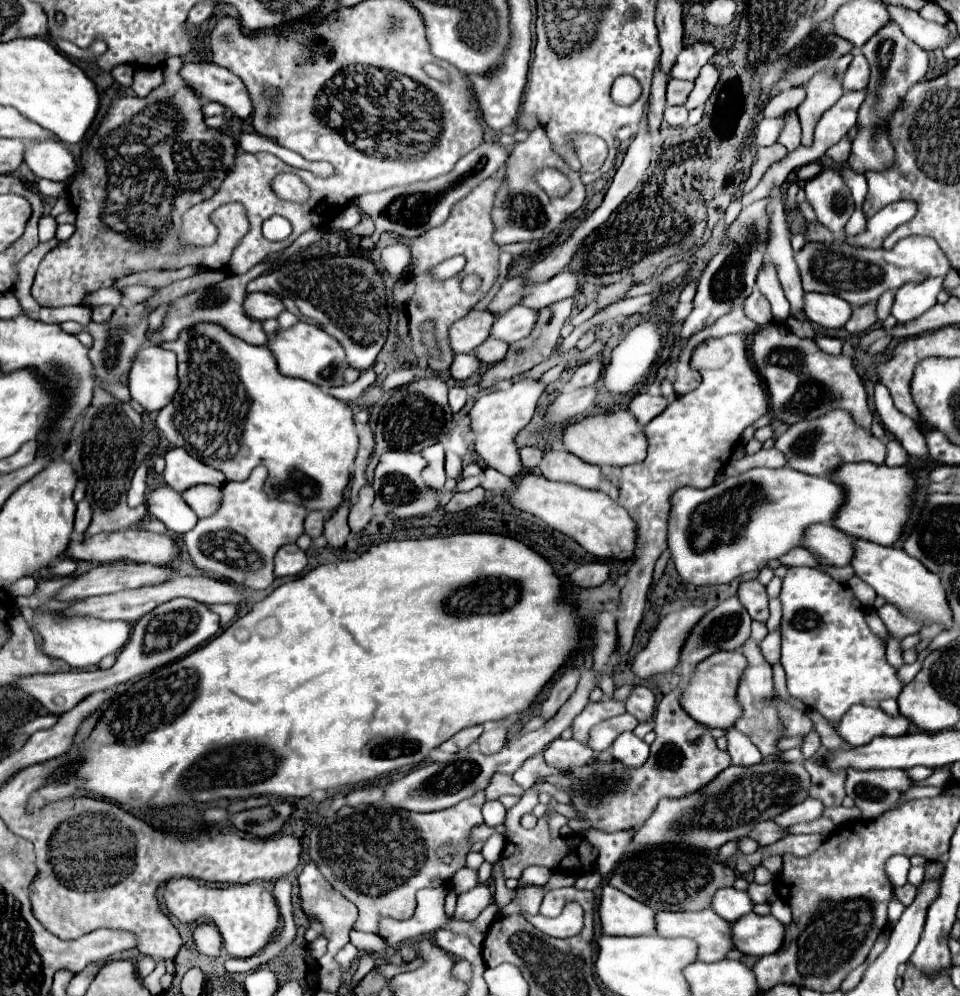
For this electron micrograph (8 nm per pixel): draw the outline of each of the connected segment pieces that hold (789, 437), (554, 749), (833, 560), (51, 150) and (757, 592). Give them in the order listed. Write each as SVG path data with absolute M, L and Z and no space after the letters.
M832 410L814 420L800 420L776 438L774 448L786 456L786 464L798 472L814 476L830 476L842 464L848 462L872 462L884 464L886 444L870 434L870 430L860 428L848 410Z
M558 738L554 740L546 750L544 750L544 758L548 766L554 766L558 770L564 770L566 766L578 766L578 764L586 764L588 760L592 760L594 752L592 748L588 748L586 744L578 742L578 740L564 740Z
M814 524L808 528L802 546L824 566L848 566L854 556L854 538L830 524Z
M56 140L26 144L24 162L38 178L48 178L54 182L66 182L78 170L74 156L64 144Z
M758 580L742 582L738 586L736 596L740 598L742 606L748 610L752 620L758 620L758 622L768 620L768 596L766 596L766 588Z

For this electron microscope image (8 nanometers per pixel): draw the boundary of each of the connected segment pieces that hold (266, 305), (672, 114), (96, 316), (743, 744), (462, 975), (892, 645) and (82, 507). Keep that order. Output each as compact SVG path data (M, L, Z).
M254 292L254 294L246 296L244 310L248 312L248 316L252 316L256 320L270 320L270 318L278 318L286 308L278 296Z
M668 106L664 110L664 120L670 124L670 126L682 126L686 124L688 120L688 110L684 106Z
M102 305L92 307L91 311L92 311L92 321L101 323L111 318L114 308L110 305Z
M730 728L726 738L732 764L758 764L762 760L760 750L752 744L752 740L746 734L738 732L736 728Z
M458 960L458 962L454 964L454 968L452 968L452 976L454 976L456 980L470 980L470 976L472 976L470 964L468 964L466 960Z
M890 636L890 640L888 640L886 658L888 658L888 662L890 662L894 668L900 668L900 666L902 666L902 652L900 652L900 642L898 642L898 640L894 640L892 636Z
M86 500L78 502L78 510L76 510L76 522L74 522L74 532L76 532L78 536L82 536L82 534L86 532L86 528L88 528L90 520L92 520L92 508L90 508L90 504L88 504Z

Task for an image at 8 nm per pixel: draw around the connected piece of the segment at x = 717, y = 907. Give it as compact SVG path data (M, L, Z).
M724 888L716 892L716 896L712 898L712 910L718 916L724 916L724 920L728 922L736 922L738 918L750 914L752 908L754 908L754 902L750 900L748 892L742 892L736 888Z

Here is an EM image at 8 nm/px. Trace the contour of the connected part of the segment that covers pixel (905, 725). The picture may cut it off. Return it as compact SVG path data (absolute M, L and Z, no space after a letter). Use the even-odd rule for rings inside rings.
M852 706L840 720L838 734L850 746L864 746L876 736L904 736L910 730L910 718L890 716L882 708Z

